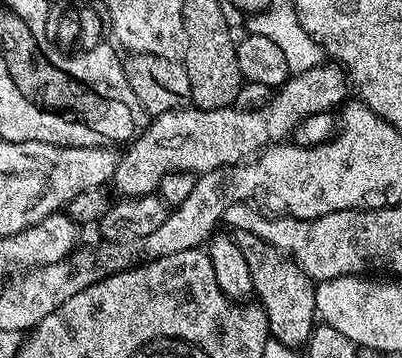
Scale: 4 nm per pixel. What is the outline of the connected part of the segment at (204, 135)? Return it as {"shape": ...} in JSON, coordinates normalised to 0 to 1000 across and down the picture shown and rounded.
{"shape":[[[806,170],[759,204],[724,209],[677,263],[669,293],[649,304],[604,310],[582,293],[500,304],[468,293],[400,316],[368,341],[338,388],[326,391],[308,419],[318,422],[296,433],[281,522],[306,550],[381,545],[393,536],[400,494],[433,478],[502,483],[542,466],[587,464],[687,399],[721,391],[739,349],[749,349],[769,316],[833,310],[866,274],[863,254],[868,223],[861,196],[831,170]]]}

